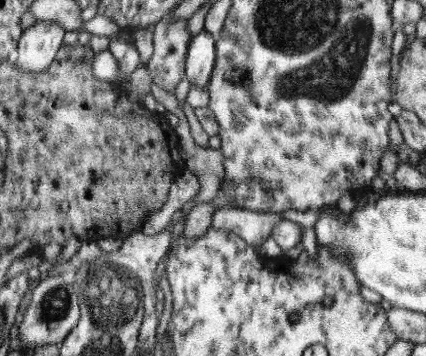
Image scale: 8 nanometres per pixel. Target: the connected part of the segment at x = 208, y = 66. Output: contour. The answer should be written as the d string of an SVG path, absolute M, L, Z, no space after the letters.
M204 29L192 36L186 54L186 78L203 90L208 88L214 68L216 68L216 40Z

